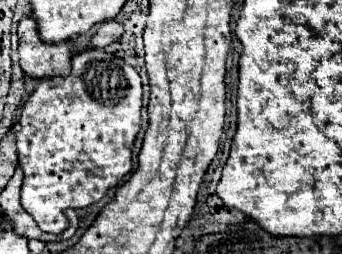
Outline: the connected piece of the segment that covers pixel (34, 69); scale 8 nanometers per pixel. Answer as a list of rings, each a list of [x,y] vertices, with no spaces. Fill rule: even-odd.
[[[24,17],[18,25],[18,43],[20,43],[20,67],[24,75],[32,79],[52,79],[70,75],[70,51],[68,43],[46,47],[38,39],[38,29],[32,17]]]

